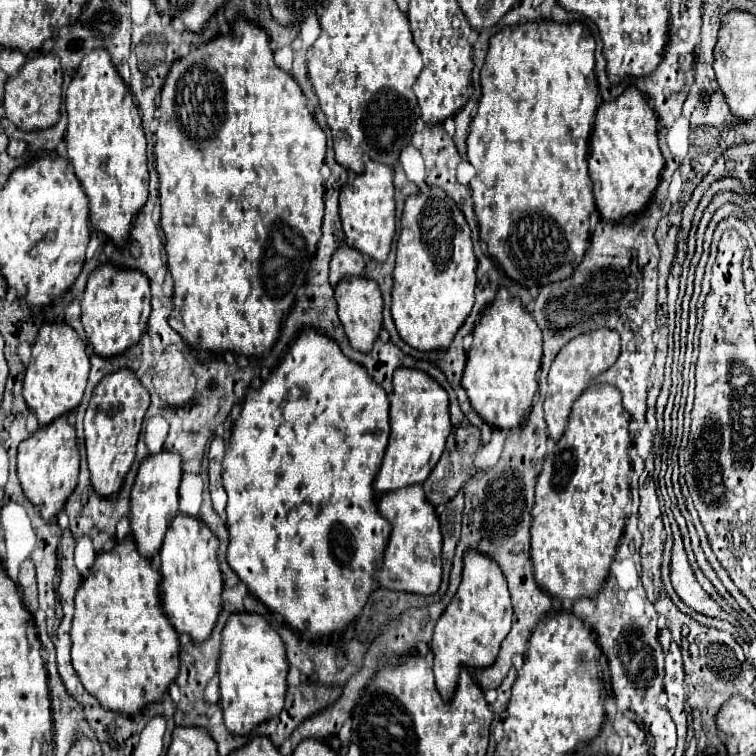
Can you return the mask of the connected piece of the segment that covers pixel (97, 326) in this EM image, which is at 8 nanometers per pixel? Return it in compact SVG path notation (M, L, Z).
M98 266L82 294L82 324L94 354L112 358L134 344L146 332L150 316L150 282L138 270L120 270L116 266Z

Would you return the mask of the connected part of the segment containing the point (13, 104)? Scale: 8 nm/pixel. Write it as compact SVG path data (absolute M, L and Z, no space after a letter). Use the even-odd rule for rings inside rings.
M40 54L30 58L22 66L18 76L8 78L6 82L4 92L6 116L24 132L54 126L60 118L60 104L62 104L62 68L60 58L54 54Z

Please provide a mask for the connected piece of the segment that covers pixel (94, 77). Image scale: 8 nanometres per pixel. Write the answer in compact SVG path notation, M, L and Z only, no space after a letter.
M92 50L66 92L66 150L88 200L90 224L116 246L124 246L138 212L148 200L146 136L134 96L112 66L106 50Z

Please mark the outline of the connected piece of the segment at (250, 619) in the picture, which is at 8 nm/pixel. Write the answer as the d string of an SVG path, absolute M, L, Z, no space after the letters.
M232 614L228 624L222 632L222 654L218 664L218 676L220 676L220 706L224 710L224 724L230 730L230 734L244 736L250 734L258 724L278 716L284 708L284 696L286 696L286 676L288 676L288 660L286 650L280 640L280 636L270 628L270 624L260 614Z

